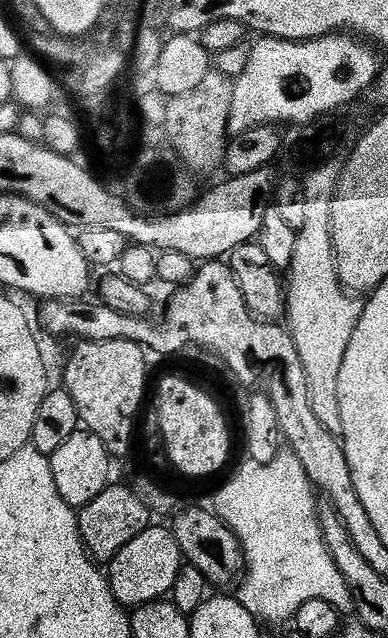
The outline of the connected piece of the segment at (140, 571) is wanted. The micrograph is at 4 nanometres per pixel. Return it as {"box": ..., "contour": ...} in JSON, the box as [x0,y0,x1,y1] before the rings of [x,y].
{"box":[107,524,183,608],"contour":[[[157,524],[150,525],[127,548],[123,548],[107,566],[109,587],[119,600],[119,604],[126,608],[136,608],[143,604],[160,602],[166,596],[172,595],[175,580],[179,576],[183,559],[181,549],[175,540],[172,529],[165,530]]]}

